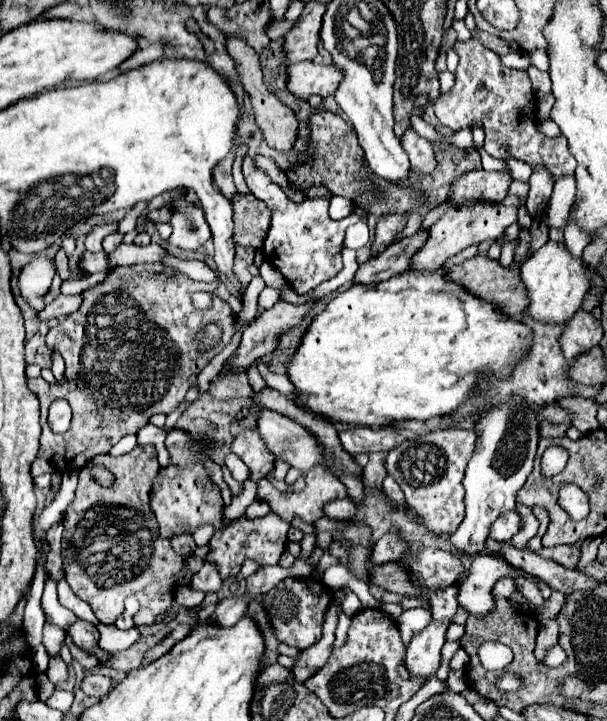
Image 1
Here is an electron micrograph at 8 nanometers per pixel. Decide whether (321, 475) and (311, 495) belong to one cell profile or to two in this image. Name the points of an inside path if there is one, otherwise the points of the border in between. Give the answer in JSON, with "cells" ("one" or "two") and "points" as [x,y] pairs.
{"cells":"one","points":[[316,485]]}

